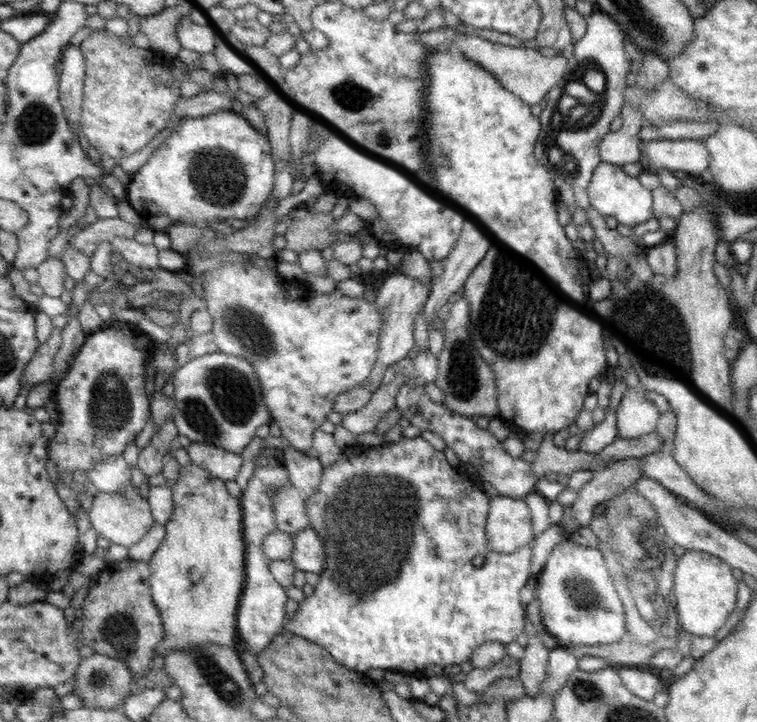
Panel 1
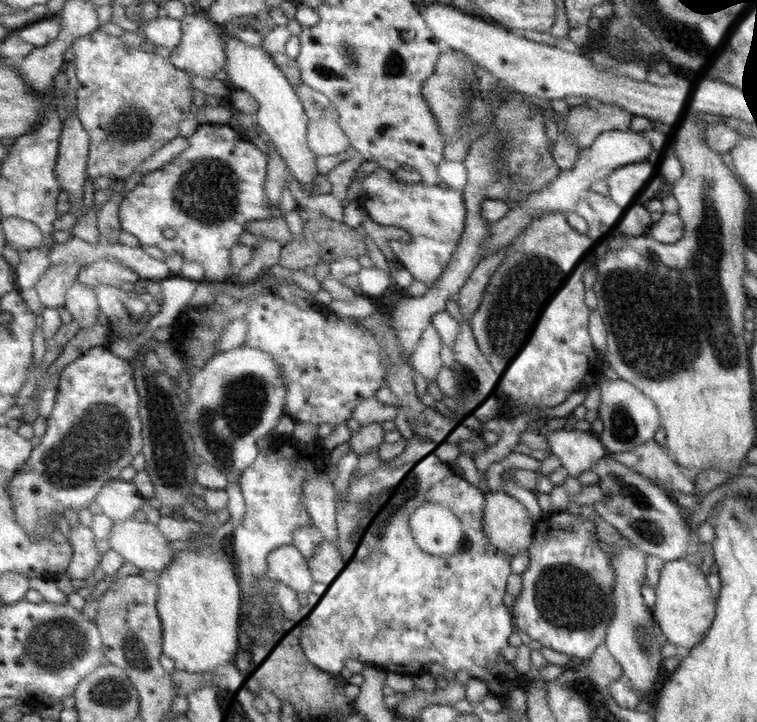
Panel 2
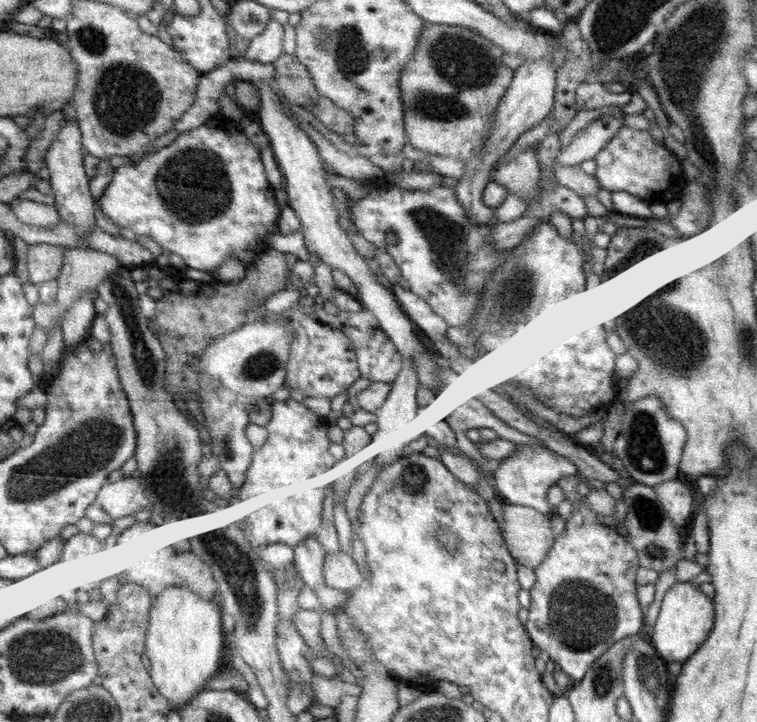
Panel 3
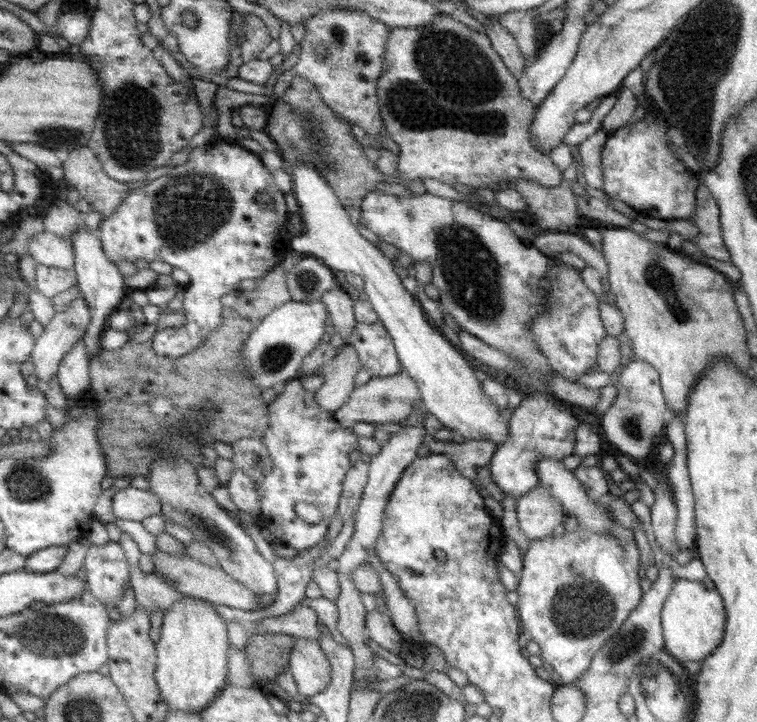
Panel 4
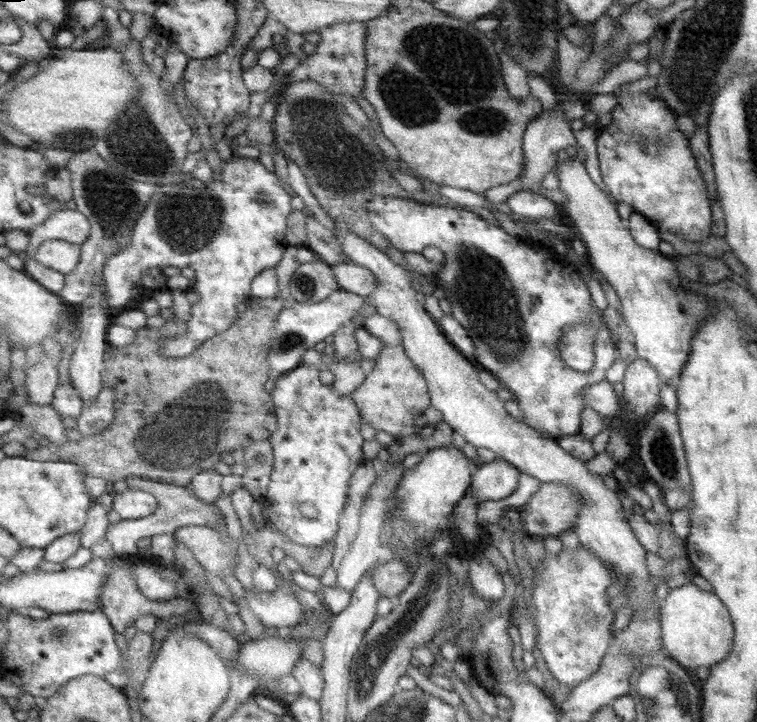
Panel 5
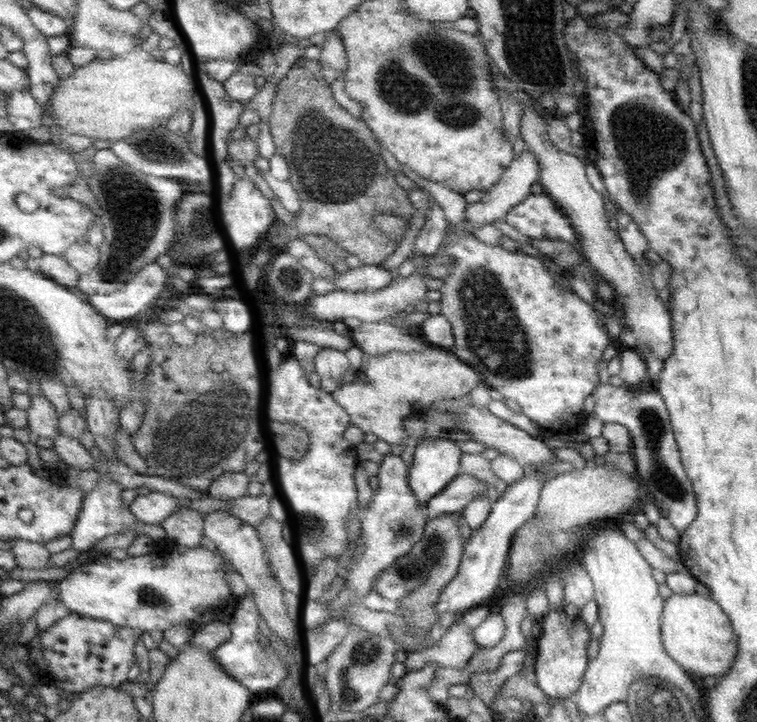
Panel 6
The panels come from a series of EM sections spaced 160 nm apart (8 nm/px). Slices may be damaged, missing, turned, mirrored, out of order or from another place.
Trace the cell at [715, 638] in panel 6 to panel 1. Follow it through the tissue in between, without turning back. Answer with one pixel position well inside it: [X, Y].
[704, 594]

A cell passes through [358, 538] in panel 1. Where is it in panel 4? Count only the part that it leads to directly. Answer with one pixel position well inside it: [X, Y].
[458, 604]

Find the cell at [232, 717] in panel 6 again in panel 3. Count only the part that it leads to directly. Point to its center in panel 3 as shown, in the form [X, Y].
[183, 639]

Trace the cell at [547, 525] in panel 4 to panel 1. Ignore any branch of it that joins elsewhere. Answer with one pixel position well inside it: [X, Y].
[508, 528]

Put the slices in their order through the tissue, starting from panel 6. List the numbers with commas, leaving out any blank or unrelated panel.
6, 5, 4, 3, 2, 1

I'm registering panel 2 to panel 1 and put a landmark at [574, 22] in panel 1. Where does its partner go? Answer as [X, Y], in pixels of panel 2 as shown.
[586, 18]

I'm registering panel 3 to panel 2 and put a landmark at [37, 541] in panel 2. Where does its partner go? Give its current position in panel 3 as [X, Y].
[23, 536]

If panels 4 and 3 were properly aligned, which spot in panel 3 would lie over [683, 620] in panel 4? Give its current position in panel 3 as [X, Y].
[675, 627]

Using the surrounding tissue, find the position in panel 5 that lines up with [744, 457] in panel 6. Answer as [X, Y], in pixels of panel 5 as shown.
[750, 456]

